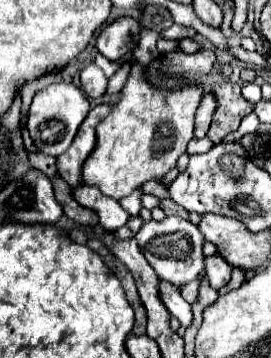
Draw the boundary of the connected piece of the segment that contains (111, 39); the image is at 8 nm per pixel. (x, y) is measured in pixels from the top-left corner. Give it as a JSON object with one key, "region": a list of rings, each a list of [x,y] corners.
{"region":[[[129,16],[115,18],[97,36],[97,50],[107,60],[119,60],[125,54],[129,54],[131,48],[137,46],[139,30],[141,30],[141,26],[135,18],[129,18]]]}

